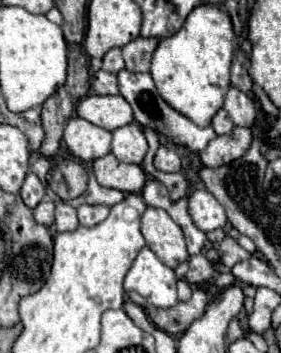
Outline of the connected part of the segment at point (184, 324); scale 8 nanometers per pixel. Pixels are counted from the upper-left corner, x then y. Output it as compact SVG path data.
M194 290L188 302L178 302L172 308L148 308L148 318L168 334L182 334L196 318L200 318L206 310L208 298L204 290Z

